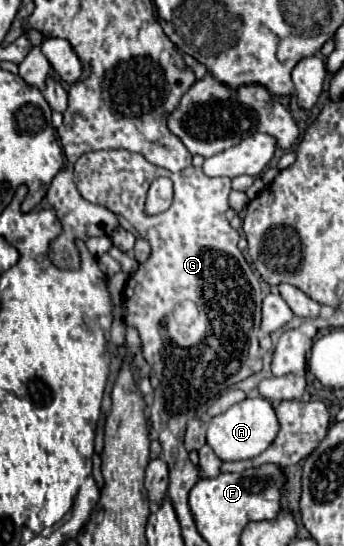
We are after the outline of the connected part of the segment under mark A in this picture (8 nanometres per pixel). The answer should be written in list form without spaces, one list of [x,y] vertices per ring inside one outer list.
[[[247,397],[245,401],[233,405],[225,413],[211,419],[207,429],[207,443],[213,447],[221,461],[247,461],[261,455],[277,437],[279,419],[275,407],[265,397]]]

